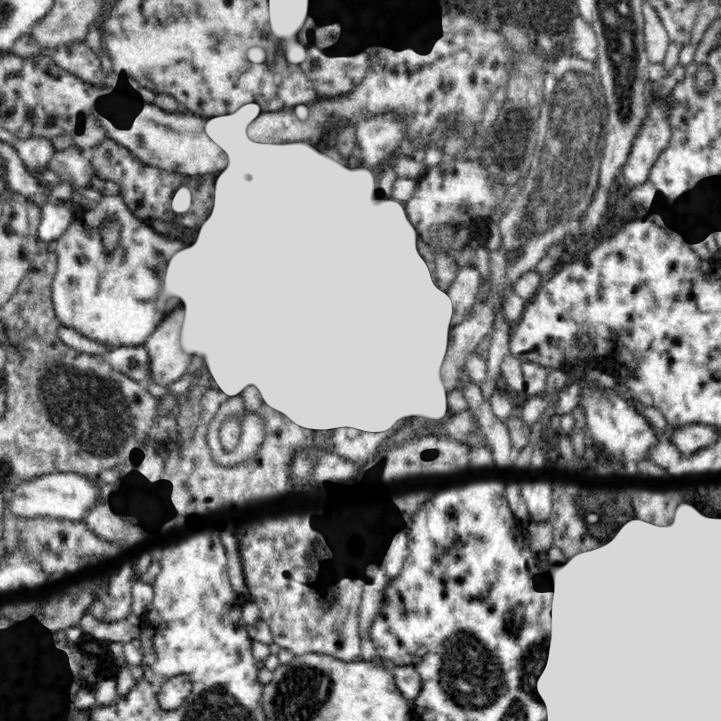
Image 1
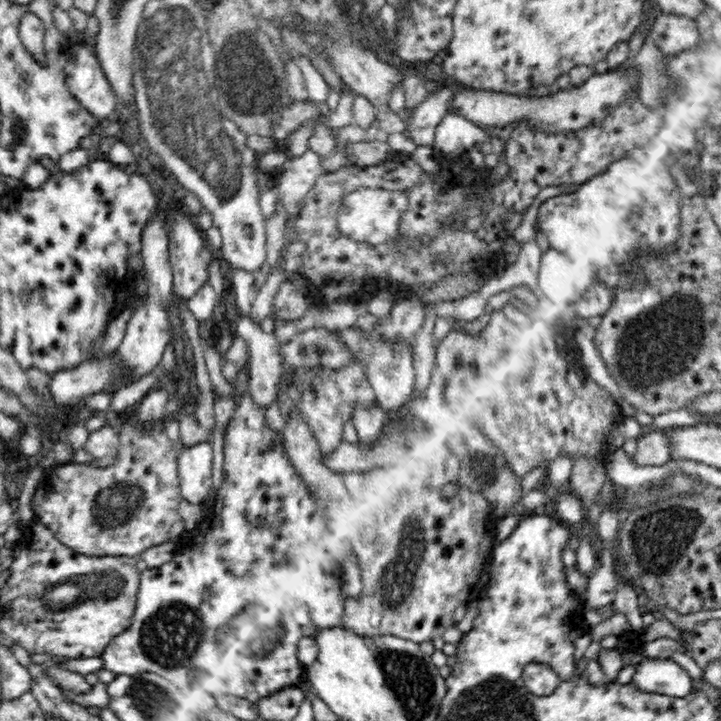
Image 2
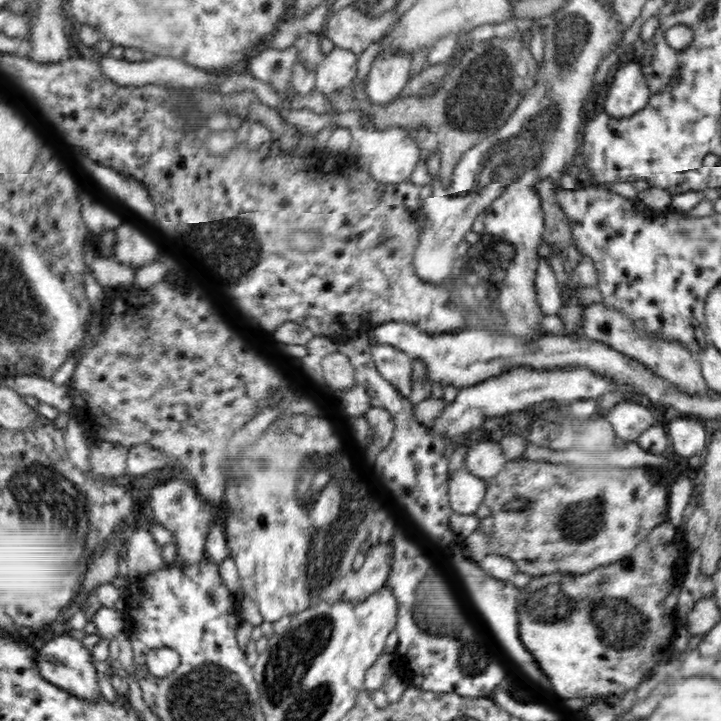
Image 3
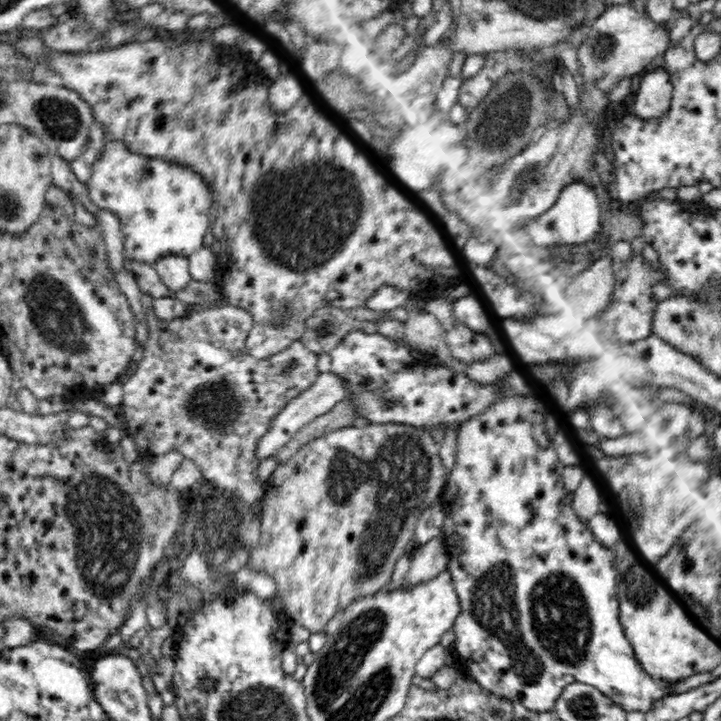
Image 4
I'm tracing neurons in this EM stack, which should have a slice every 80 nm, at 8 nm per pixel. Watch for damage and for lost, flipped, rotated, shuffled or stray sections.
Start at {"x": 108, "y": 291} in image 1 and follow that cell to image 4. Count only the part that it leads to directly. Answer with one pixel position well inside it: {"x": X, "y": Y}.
{"x": 155, "y": 212}

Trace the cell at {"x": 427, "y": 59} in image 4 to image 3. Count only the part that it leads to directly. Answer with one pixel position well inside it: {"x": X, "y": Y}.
{"x": 389, "y": 74}

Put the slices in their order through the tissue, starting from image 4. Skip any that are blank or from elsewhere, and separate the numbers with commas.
4, 3, 2, 1

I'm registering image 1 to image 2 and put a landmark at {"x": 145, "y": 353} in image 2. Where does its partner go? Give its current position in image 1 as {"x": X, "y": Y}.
{"x": 596, "y": 414}

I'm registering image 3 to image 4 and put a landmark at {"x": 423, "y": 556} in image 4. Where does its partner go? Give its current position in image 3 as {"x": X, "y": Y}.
{"x": 375, "y": 559}

